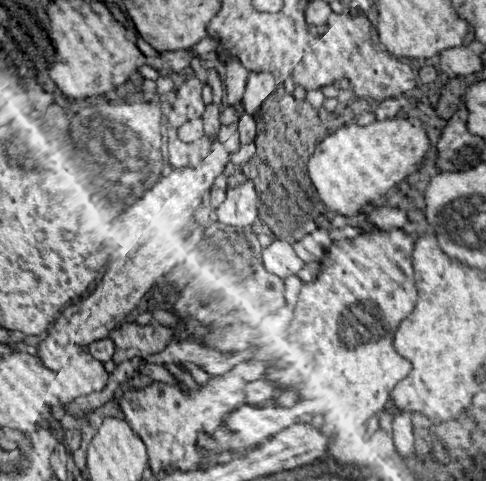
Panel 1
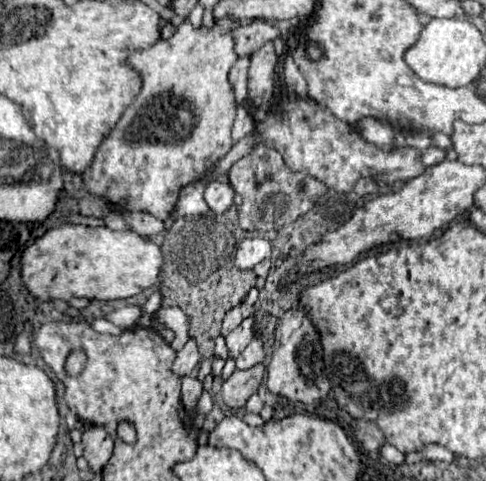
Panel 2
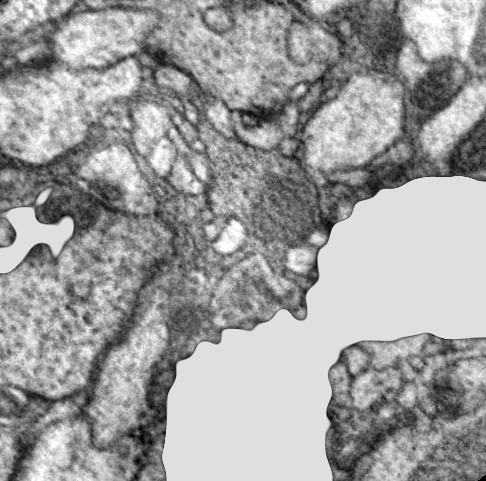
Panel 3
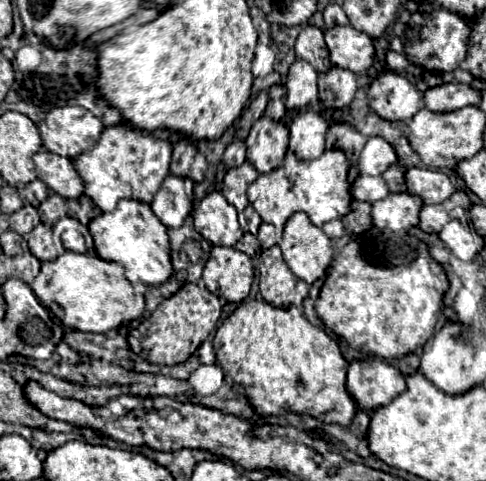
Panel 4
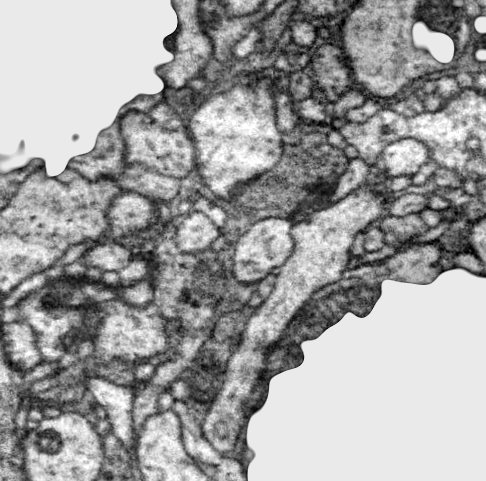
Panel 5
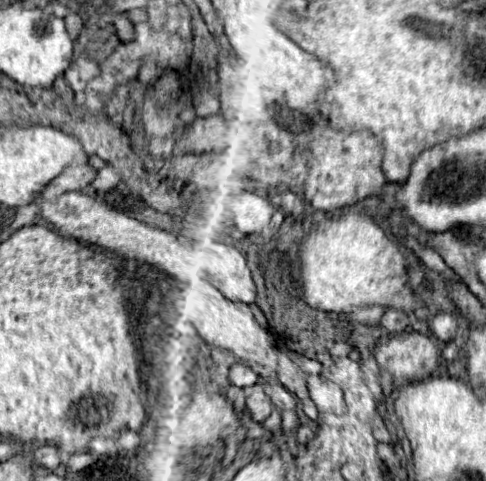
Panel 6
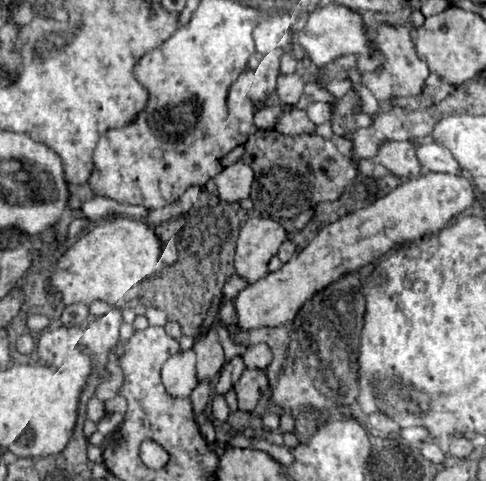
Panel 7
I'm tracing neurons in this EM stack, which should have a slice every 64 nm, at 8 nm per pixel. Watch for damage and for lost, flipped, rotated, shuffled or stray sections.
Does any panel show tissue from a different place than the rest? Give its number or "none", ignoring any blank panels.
4

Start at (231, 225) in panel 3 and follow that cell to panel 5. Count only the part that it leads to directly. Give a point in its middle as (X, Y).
(270, 243)

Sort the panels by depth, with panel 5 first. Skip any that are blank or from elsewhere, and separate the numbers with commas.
5, 6, 7, 1, 2, 3

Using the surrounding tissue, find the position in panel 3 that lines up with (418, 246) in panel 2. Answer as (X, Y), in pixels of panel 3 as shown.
(99, 347)

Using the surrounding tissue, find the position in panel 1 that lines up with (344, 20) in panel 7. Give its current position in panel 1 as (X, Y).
(223, 449)

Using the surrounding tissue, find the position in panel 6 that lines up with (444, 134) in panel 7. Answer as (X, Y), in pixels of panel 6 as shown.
(64, 151)

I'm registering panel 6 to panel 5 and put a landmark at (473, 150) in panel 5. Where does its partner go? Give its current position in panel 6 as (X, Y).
(339, 470)

